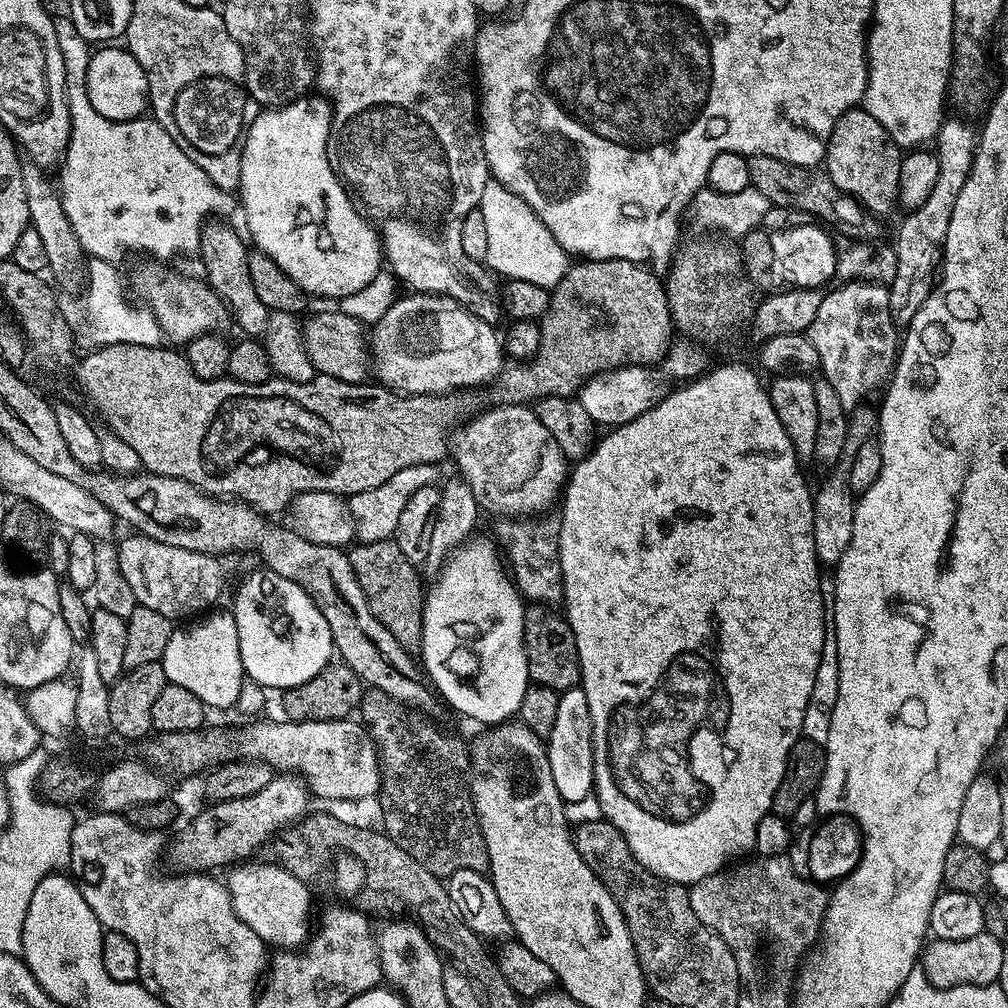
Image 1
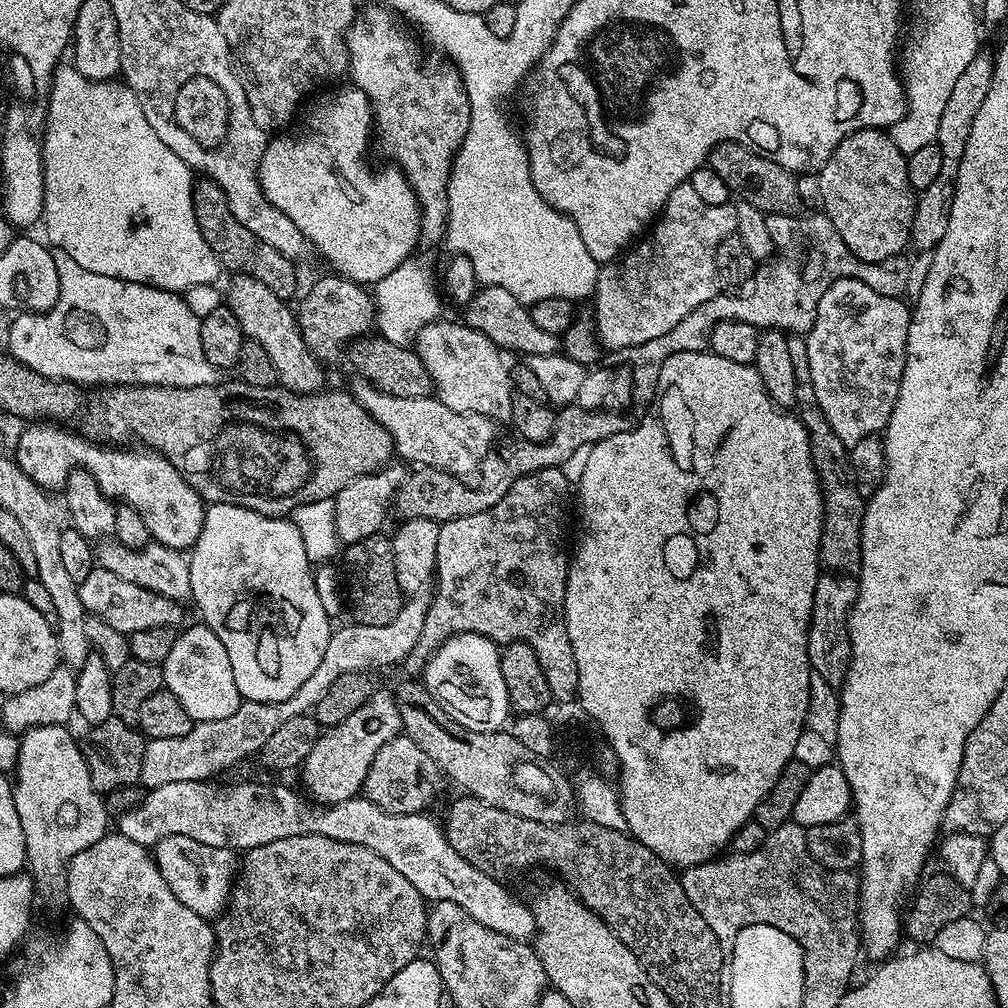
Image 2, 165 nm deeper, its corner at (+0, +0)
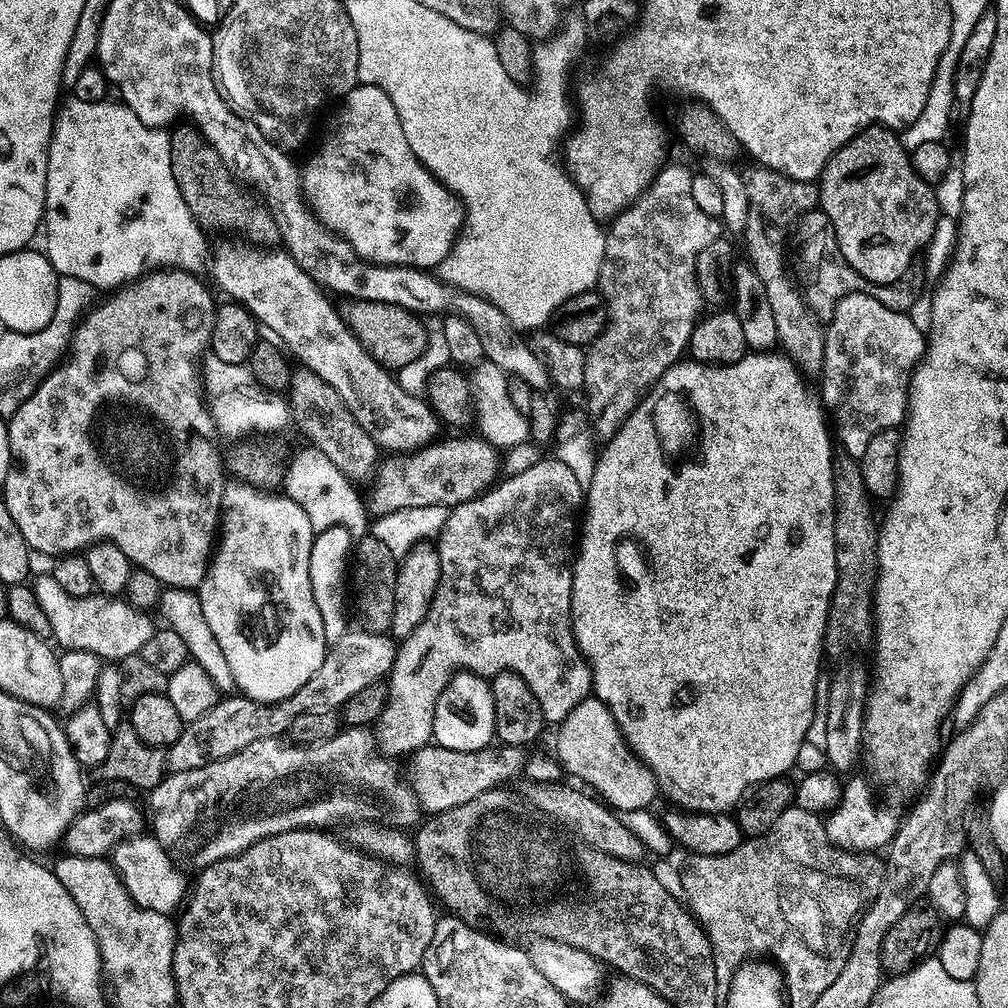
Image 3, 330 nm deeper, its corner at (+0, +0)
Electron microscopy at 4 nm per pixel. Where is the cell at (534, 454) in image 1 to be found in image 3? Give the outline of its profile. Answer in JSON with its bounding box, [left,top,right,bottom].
[210,240,436,454]

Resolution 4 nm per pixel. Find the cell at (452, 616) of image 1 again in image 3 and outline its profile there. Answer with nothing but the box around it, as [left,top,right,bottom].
[432,672,496,752]

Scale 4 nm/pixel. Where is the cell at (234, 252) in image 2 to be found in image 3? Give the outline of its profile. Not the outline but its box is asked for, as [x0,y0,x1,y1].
[170,123,280,246]

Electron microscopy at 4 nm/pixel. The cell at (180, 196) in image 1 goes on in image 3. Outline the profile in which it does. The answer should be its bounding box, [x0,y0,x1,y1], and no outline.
[42,98,210,290]

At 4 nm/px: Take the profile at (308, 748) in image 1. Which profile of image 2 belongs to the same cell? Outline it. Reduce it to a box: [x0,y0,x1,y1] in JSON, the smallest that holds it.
[363,734,438,816]

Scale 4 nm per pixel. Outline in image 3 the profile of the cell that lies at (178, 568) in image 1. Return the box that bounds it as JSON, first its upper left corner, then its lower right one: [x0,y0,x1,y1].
[34,574,154,662]

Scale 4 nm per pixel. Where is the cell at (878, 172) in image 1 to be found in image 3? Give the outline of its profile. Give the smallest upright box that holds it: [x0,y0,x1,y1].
[818,124,942,286]

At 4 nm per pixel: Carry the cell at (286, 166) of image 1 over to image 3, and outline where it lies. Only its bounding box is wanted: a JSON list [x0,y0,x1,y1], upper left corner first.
[300,83,466,270]

